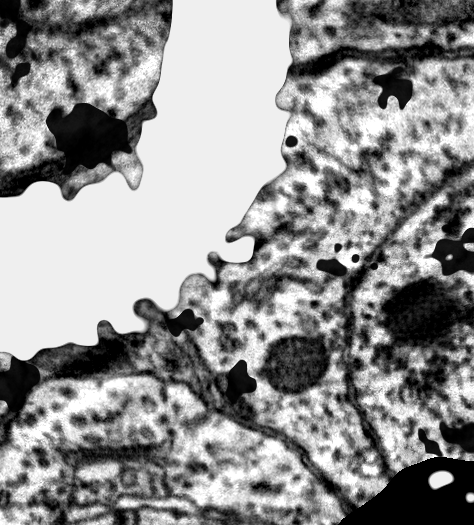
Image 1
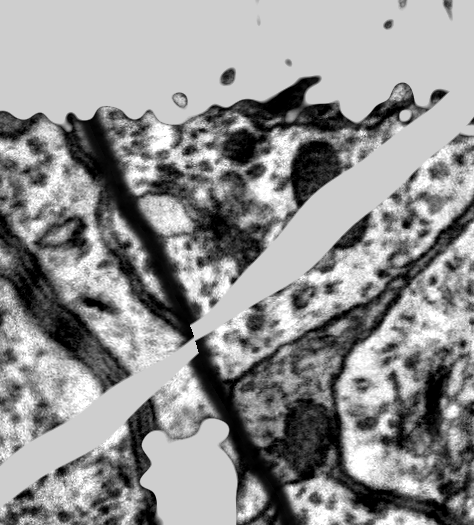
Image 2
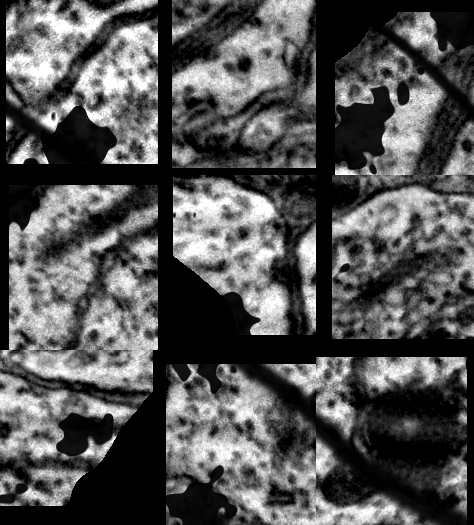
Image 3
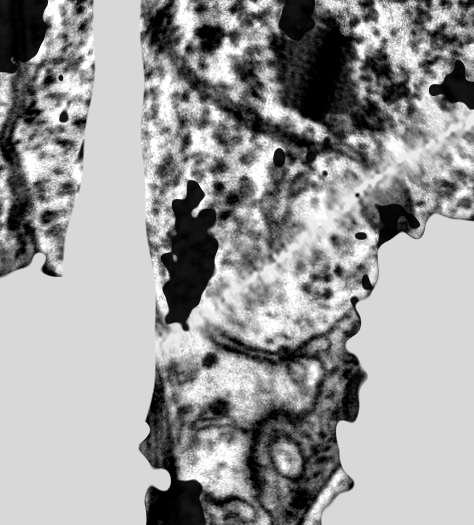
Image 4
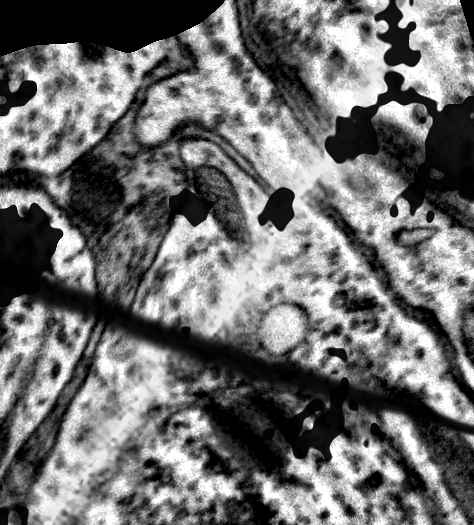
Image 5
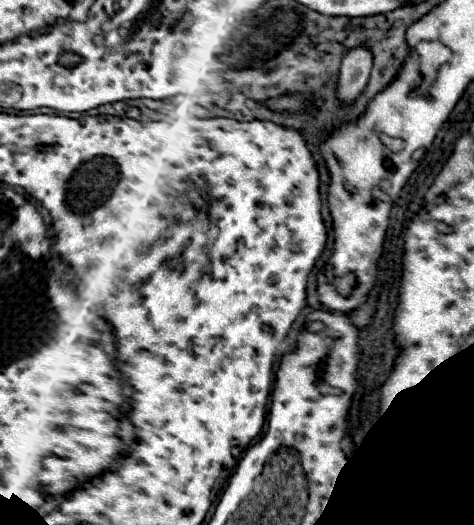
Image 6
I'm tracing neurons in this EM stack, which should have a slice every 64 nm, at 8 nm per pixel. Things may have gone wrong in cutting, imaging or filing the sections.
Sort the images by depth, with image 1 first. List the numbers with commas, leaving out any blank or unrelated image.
1, 4, 6, 3, 2, 5

